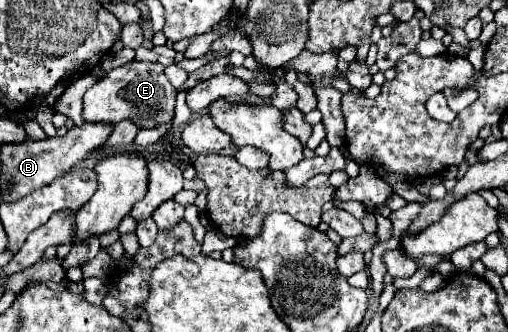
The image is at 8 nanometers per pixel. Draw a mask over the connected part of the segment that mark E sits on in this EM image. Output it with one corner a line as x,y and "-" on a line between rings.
132,61
112,69
84,93
82,117
86,121
108,121
108,123
134,119
140,127
146,129
152,129
158,123
168,123
174,117
176,89
170,85
170,81
160,69
164,69
160,63
148,65
140,61

